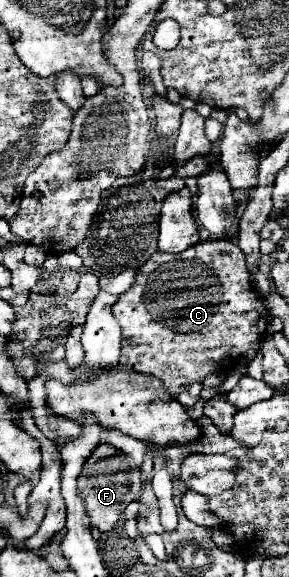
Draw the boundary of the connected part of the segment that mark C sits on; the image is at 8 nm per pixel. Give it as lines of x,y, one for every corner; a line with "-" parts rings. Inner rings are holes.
207,240
181,254
155,252
135,274
127,292
113,304
113,314
123,330
121,368
129,372
157,376
177,398
179,388
203,382
211,374
227,372
249,350
259,350
269,326
269,312
261,296
253,292
251,274
247,276
245,254
231,240

